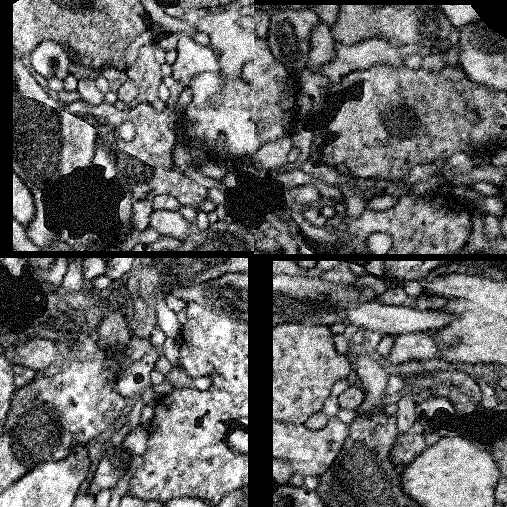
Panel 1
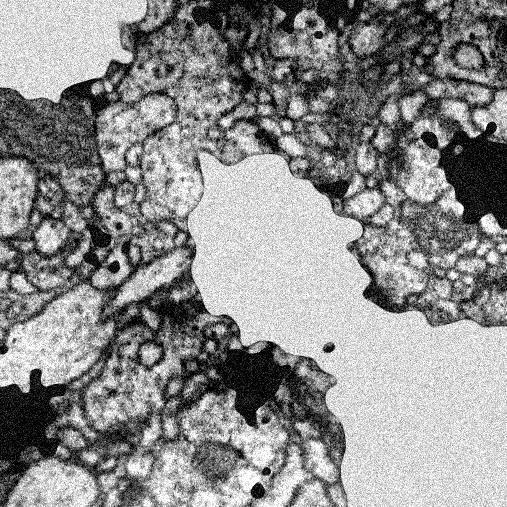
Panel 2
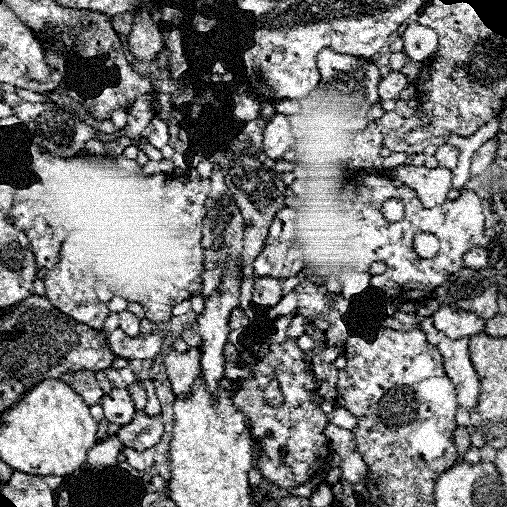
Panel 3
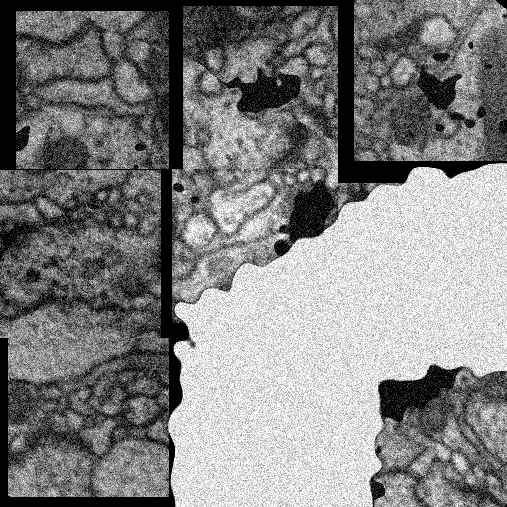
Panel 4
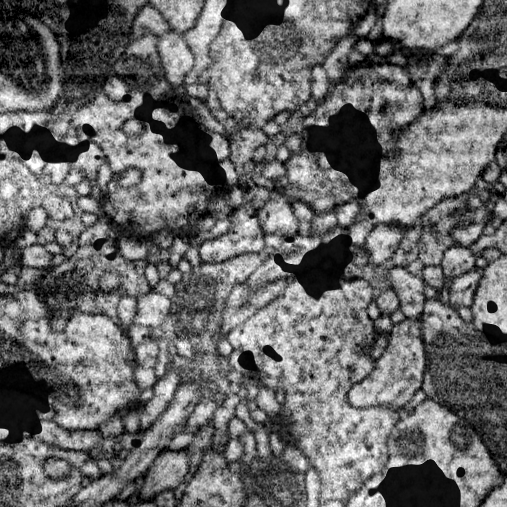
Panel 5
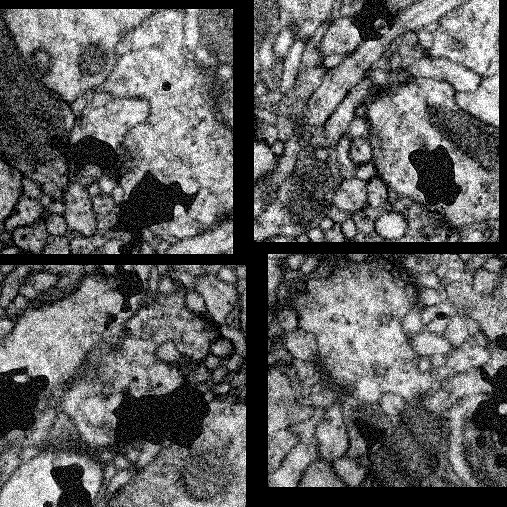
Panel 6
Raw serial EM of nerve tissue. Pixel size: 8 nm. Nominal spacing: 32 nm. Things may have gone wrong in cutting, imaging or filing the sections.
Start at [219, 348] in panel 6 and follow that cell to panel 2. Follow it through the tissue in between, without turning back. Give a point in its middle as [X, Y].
[219, 332]

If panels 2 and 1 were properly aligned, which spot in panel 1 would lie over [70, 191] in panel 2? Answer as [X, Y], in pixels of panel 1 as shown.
[389, 436]

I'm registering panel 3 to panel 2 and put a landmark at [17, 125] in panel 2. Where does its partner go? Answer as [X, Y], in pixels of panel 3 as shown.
[10, 369]

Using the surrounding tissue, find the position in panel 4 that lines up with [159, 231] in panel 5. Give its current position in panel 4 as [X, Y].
[284, 160]

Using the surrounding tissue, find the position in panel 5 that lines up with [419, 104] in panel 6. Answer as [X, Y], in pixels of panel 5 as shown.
[91, 404]

